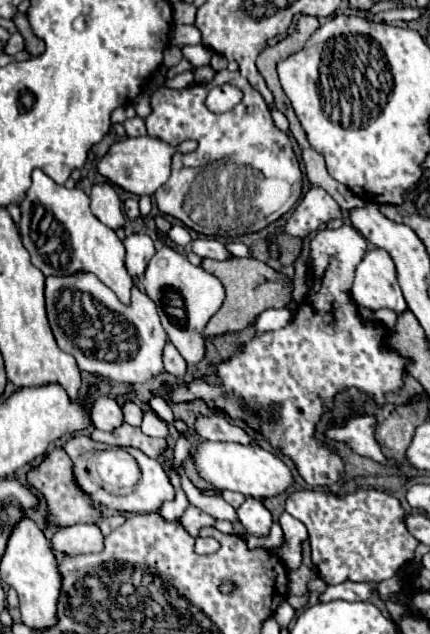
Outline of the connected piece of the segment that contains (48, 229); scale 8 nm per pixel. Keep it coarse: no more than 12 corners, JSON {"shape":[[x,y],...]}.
{"shape":[[40,168],[20,234],[44,276],[96,274],[124,304],[124,244]]}

